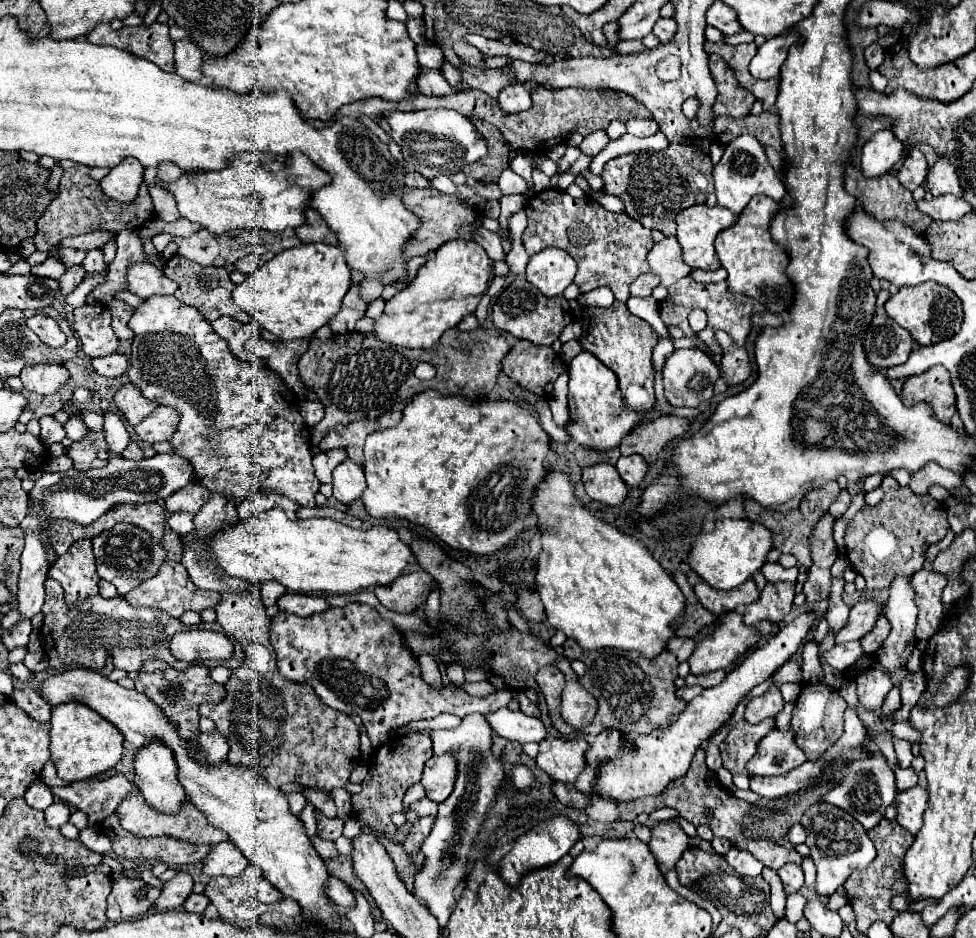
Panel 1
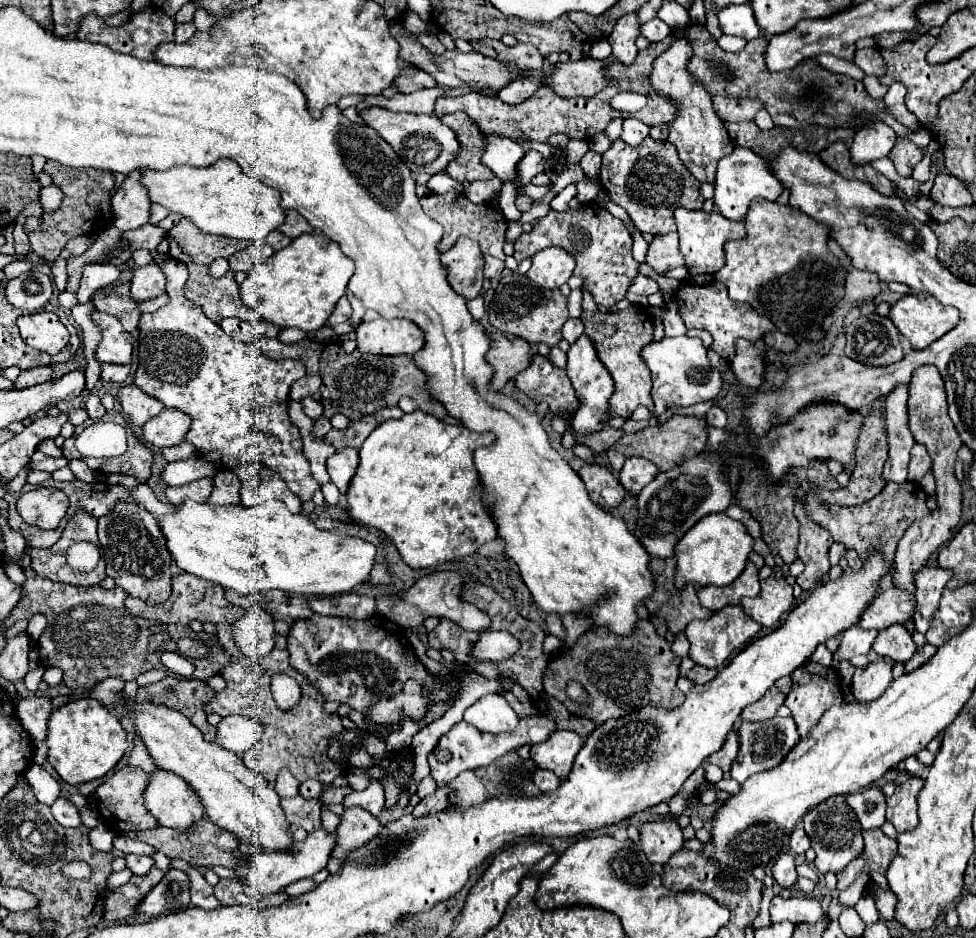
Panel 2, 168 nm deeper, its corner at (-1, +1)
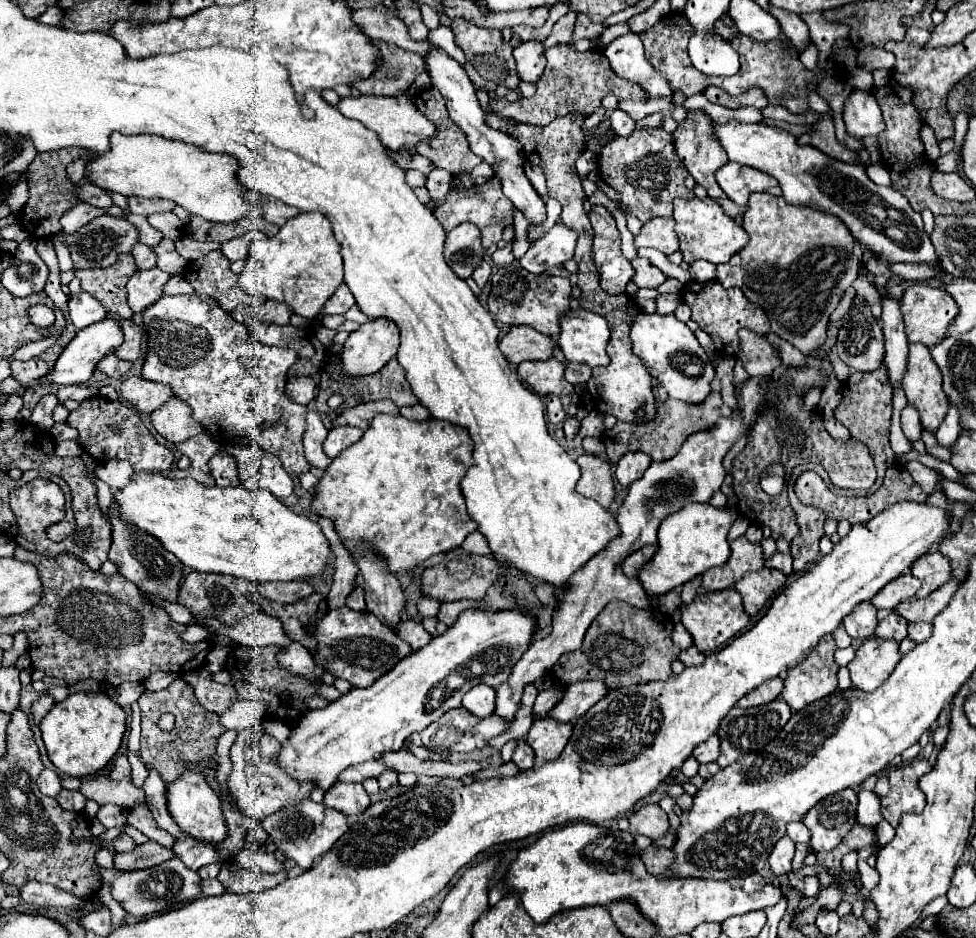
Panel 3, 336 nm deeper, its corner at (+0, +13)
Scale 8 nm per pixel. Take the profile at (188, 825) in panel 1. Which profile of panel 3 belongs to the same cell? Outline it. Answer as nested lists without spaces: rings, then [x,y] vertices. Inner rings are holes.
[[[100,775],[96,779],[82,781],[80,793],[86,799],[96,801],[98,805],[120,805],[124,809],[132,809],[138,801],[144,801],[144,791],[136,789],[130,781],[130,777],[122,781],[112,781],[108,775]]]

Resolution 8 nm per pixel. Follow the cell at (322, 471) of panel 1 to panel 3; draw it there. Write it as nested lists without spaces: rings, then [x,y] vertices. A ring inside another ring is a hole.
[[[310,411],[308,429],[304,435],[304,455],[314,467],[320,467],[320,469],[326,469],[330,465],[330,457],[326,457],[326,453],[322,451],[322,443],[326,439],[326,435],[328,435],[328,429],[324,427],[320,415]]]

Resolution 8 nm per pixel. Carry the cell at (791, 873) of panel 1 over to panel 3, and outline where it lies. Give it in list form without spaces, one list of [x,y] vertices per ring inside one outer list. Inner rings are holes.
[[[786,835],[774,845],[768,863],[774,875],[788,875],[792,869],[792,857],[794,857],[794,841],[790,841]]]

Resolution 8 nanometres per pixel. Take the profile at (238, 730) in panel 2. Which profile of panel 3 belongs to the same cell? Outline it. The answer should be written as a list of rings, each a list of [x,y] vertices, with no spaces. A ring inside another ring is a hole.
[[[240,699],[220,715],[220,723],[226,729],[242,731],[261,723],[266,716],[267,706],[258,699]]]

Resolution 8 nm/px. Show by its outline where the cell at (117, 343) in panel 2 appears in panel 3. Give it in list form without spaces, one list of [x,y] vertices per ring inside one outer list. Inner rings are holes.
[[[122,319],[122,329],[124,329],[126,339],[124,339],[122,347],[118,347],[118,351],[114,351],[114,353],[124,361],[134,363],[140,357],[140,341],[142,341],[140,329],[130,319]]]

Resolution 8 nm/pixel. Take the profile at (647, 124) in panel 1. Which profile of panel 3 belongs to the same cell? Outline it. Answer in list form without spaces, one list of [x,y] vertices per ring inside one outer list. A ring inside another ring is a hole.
[[[616,109],[612,115],[610,115],[610,125],[614,129],[614,133],[618,137],[626,137],[634,131],[634,119],[630,119],[630,115],[626,115],[624,111]]]

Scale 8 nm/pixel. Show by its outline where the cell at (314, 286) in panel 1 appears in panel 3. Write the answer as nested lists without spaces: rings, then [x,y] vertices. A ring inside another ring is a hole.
[[[298,213],[274,237],[250,243],[248,263],[238,285],[252,295],[286,303],[296,315],[314,319],[342,283],[342,275],[340,243],[334,237],[332,223],[322,213]]]

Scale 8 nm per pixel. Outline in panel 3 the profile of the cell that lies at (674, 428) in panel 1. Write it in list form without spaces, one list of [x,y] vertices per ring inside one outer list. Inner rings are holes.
[[[712,391],[702,405],[684,405],[684,403],[676,403],[670,399],[662,401],[658,405],[656,419],[646,425],[616,423],[610,431],[604,433],[604,445],[606,445],[606,453],[610,457],[610,463],[618,463],[618,459],[628,451],[644,451],[652,457],[652,461],[670,459],[692,433],[702,431],[702,429],[710,429],[722,419],[720,407],[722,407],[722,397],[718,391]]]

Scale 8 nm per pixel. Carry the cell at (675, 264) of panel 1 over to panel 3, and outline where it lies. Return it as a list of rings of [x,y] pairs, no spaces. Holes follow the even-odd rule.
[[[654,217],[642,225],[640,233],[634,237],[636,247],[650,247],[664,255],[678,251],[678,237],[674,235],[674,221],[666,217]]]

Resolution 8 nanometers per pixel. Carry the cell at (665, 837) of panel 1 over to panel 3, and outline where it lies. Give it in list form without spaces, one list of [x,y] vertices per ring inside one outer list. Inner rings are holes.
[[[644,805],[634,811],[630,817],[630,833],[632,835],[646,835],[650,839],[660,839],[668,833],[670,823],[666,813],[658,805]]]

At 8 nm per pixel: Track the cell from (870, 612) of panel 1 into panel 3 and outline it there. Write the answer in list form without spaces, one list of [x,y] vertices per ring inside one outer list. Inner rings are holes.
[[[904,573],[898,579],[892,579],[886,587],[882,587],[872,597],[872,603],[876,605],[876,609],[890,609],[892,611],[900,601],[914,597],[918,589],[920,589],[920,581],[916,577],[912,577],[912,573]]]

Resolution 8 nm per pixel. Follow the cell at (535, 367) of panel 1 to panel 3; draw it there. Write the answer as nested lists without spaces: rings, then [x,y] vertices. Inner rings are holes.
[[[524,361],[516,371],[538,395],[558,395],[568,415],[578,413],[580,395],[576,395],[574,387],[564,379],[564,365],[560,361]]]

